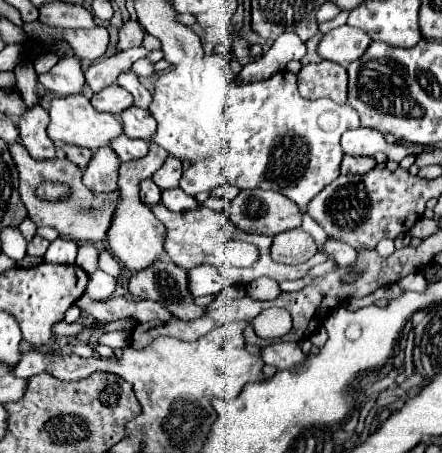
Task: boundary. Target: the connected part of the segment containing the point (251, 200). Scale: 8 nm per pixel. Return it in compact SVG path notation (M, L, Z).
M251 189L241 191L231 201L229 219L247 233L275 237L283 231L301 227L303 213L291 199L283 197L283 193Z

